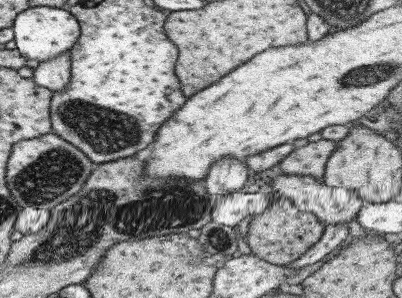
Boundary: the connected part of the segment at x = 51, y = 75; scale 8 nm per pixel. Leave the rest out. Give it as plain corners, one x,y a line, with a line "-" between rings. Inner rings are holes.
69,51
57,55
55,59
37,63
30,77
39,87
49,91
63,91
69,85

